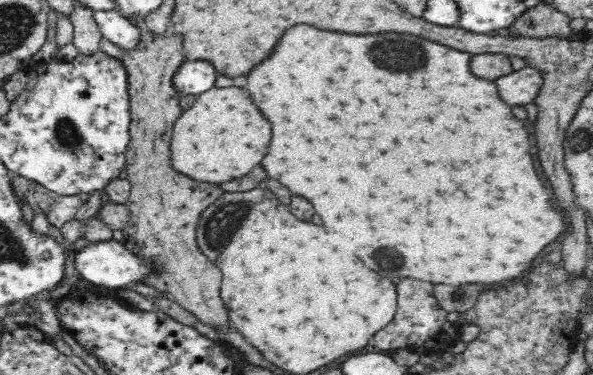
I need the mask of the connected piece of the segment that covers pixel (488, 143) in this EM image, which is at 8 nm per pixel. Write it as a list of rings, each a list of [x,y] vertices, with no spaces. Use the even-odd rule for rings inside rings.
[[[293,26],[285,32],[275,52],[267,62],[261,62],[247,76],[245,88],[251,92],[253,102],[261,108],[265,118],[269,118],[273,130],[273,140],[263,166],[271,178],[277,178],[293,194],[299,194],[313,202],[315,212],[323,218],[331,232],[341,234],[351,240],[351,254],[367,266],[367,270],[377,270],[379,274],[389,274],[397,284],[399,278],[415,278],[433,284],[499,284],[521,276],[533,260],[567,232],[565,218],[553,208],[553,192],[543,186],[531,156],[531,142],[525,124],[511,114],[511,108],[499,98],[495,82],[477,78],[469,70],[471,54],[453,50],[439,42],[417,38],[413,34],[339,34],[329,30],[319,30],[315,26]],[[423,136],[429,136],[429,150],[401,150],[401,148],[423,148],[427,146]]]

